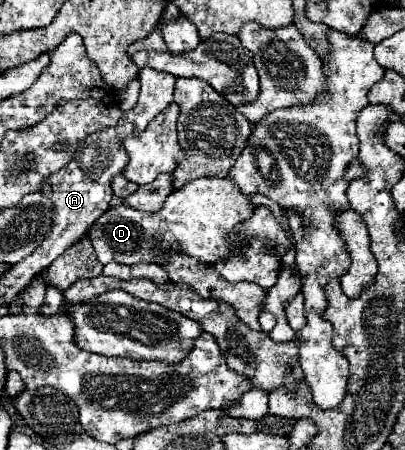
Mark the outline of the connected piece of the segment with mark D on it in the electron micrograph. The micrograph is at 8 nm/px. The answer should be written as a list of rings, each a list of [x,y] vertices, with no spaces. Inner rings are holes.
[[[198,178],[172,192],[160,212],[140,212],[126,204],[110,206],[88,230],[96,258],[102,264],[116,260],[126,266],[138,262],[160,262],[162,250],[184,252],[202,262],[218,262],[240,254],[250,238],[242,236],[236,226],[254,214],[256,204],[244,196],[230,178]]]

